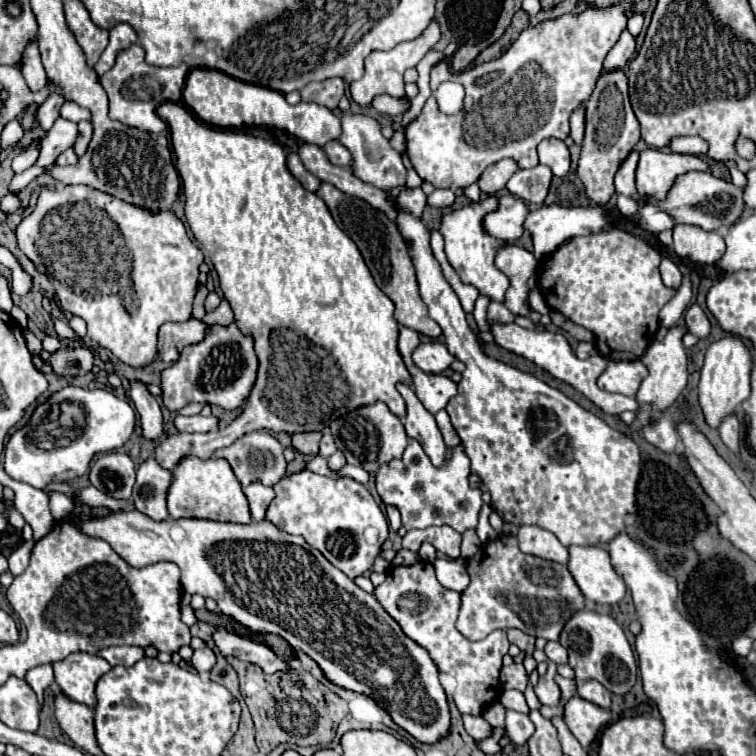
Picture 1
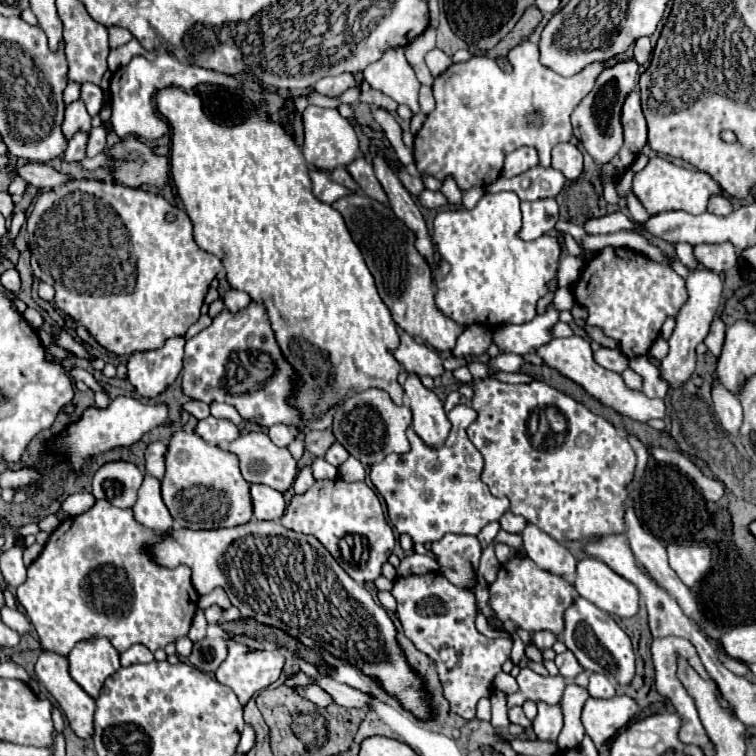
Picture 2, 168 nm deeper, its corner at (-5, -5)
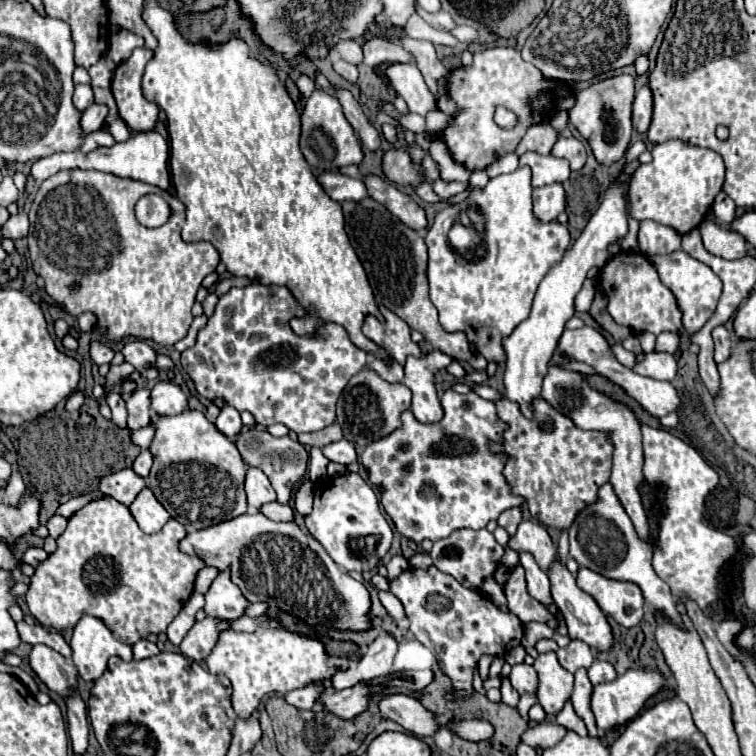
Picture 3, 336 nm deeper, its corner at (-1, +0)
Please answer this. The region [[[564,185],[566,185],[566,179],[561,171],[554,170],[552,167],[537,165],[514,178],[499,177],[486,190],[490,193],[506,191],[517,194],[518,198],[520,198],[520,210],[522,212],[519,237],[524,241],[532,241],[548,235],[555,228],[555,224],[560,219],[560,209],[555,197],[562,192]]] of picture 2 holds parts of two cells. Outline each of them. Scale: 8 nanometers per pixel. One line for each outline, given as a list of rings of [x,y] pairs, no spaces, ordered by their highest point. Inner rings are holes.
[[[537,165],[514,178],[499,177],[486,190],[490,193],[513,192],[520,201],[535,201],[555,198],[562,192],[564,185],[566,179],[561,171]]]
[[[555,198],[520,201],[520,210],[522,224],[519,237],[524,241],[537,240],[541,236],[548,235],[560,219],[560,209]]]

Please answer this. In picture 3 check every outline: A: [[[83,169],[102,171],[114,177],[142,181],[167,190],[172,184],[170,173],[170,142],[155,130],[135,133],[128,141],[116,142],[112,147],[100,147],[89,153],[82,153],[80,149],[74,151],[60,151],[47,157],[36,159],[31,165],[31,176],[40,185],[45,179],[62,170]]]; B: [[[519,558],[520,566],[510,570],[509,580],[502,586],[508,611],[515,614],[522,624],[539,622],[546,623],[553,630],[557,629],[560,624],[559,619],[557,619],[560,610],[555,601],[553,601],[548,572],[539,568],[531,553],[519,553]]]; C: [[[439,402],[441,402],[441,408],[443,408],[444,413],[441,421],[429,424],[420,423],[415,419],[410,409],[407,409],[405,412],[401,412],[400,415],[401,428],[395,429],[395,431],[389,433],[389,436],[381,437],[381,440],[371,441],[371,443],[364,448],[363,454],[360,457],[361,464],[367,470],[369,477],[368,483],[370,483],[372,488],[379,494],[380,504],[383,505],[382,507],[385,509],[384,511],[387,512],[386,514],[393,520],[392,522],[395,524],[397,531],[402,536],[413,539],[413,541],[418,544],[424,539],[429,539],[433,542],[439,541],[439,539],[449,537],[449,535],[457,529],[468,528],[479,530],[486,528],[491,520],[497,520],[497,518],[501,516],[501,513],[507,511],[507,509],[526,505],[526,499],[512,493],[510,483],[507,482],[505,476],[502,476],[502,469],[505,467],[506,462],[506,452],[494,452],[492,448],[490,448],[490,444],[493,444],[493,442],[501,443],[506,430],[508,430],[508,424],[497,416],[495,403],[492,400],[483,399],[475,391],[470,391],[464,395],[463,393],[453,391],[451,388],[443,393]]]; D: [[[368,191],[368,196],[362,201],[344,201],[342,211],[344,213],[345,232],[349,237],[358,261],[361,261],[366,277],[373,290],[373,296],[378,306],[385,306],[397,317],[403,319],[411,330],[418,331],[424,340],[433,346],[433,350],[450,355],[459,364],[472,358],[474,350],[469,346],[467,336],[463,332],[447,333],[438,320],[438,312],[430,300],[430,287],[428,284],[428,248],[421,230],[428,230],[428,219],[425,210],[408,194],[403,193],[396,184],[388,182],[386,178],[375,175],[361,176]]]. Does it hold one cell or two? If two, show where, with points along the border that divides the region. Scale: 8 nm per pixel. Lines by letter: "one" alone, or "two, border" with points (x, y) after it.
A: one
B: two, border (520, 566), (525, 574), (527, 591), (546, 608), (550, 615), (546, 623)
C: one
D: two, border (368, 196), (380, 202), (404, 224), (419, 232)

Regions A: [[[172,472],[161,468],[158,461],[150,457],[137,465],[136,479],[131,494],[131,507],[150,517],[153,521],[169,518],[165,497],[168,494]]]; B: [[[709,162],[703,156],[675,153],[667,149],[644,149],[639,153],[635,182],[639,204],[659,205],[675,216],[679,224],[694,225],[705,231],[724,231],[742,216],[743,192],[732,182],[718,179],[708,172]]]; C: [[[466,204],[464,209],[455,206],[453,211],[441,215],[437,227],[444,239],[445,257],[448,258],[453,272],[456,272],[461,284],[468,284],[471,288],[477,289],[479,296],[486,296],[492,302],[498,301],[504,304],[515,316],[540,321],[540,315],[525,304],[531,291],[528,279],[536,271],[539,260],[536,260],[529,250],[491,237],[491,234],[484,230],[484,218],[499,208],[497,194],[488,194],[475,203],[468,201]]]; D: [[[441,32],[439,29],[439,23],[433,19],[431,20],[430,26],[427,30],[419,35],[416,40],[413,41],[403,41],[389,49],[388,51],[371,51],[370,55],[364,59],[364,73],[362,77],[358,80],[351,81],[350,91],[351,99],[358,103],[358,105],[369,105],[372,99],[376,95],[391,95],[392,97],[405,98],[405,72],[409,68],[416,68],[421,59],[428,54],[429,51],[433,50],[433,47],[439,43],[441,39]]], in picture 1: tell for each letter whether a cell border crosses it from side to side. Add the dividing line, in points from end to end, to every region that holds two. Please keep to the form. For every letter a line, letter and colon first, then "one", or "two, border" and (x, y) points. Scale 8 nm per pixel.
A: one
B: two, border (706, 171), (691, 170), (684, 173), (661, 200), (645, 195), (639, 196)
C: two, border (507, 244), (494, 258), (494, 264), (510, 279), (510, 286), (504, 296), (504, 303)
D: one

